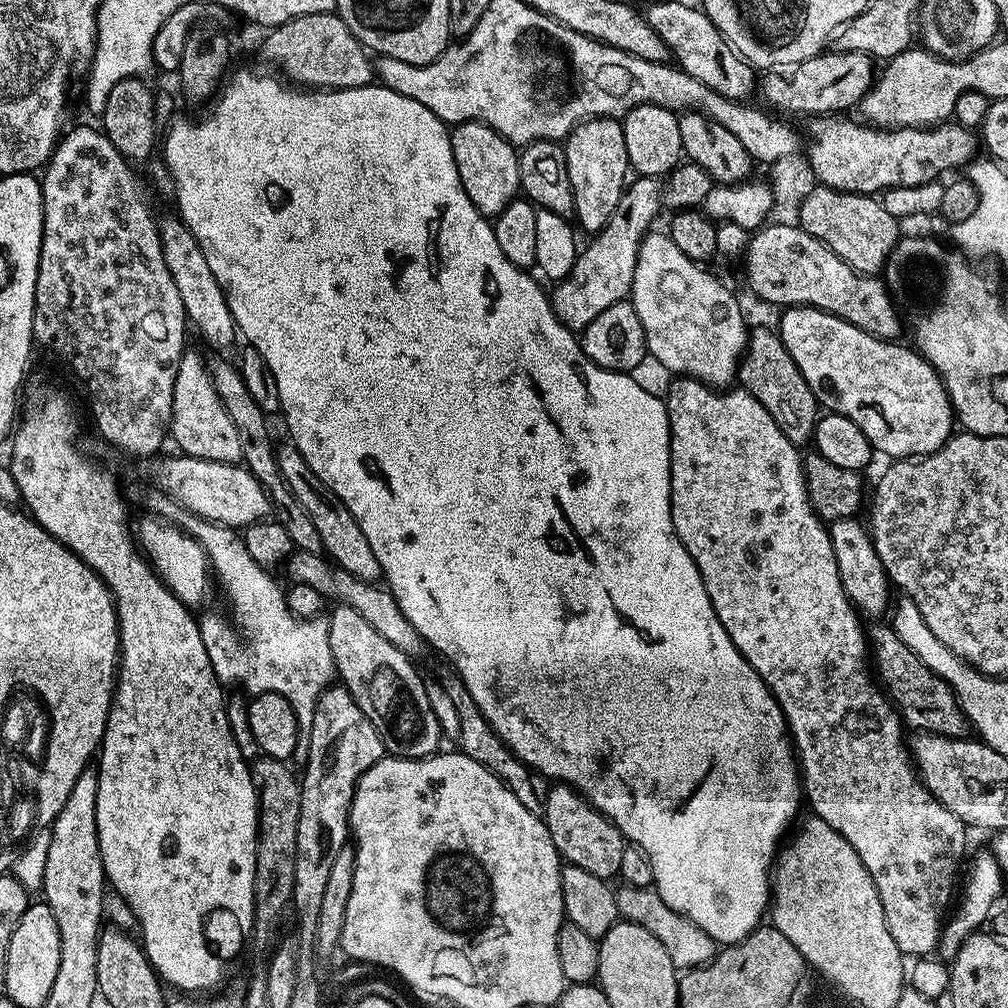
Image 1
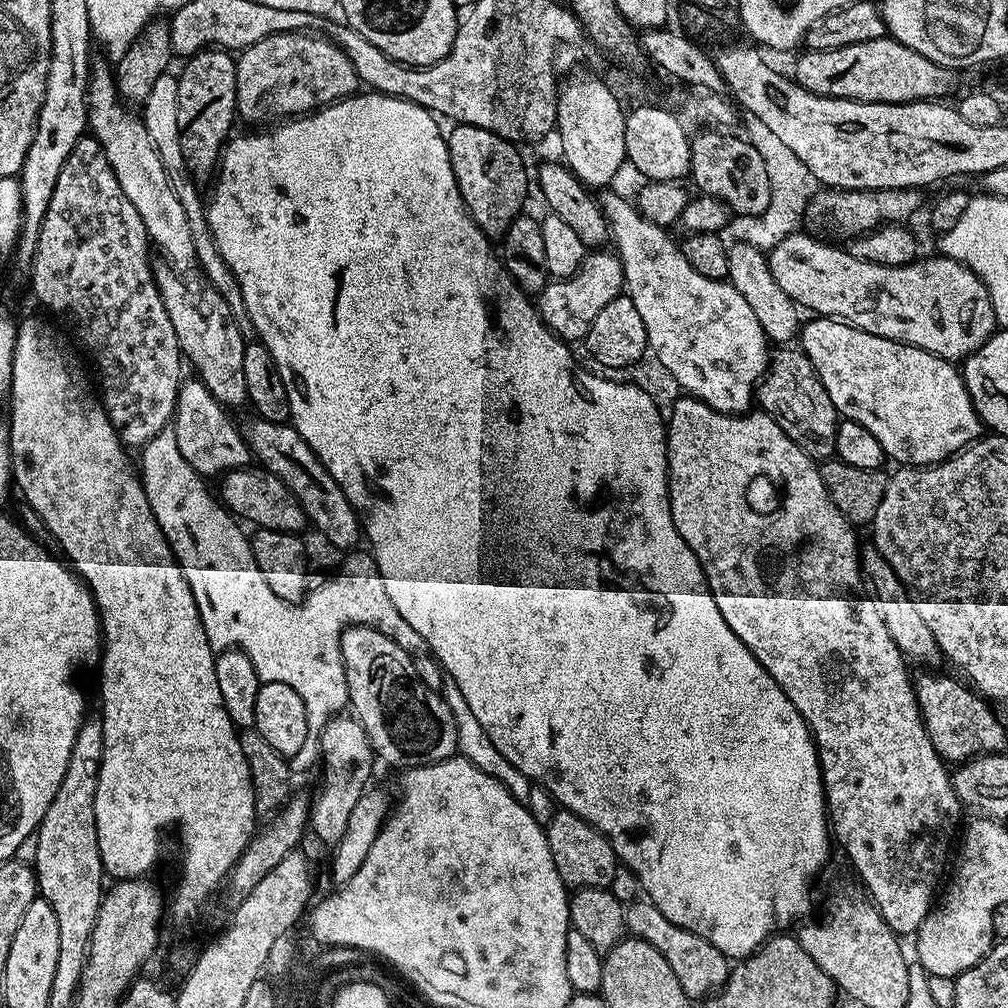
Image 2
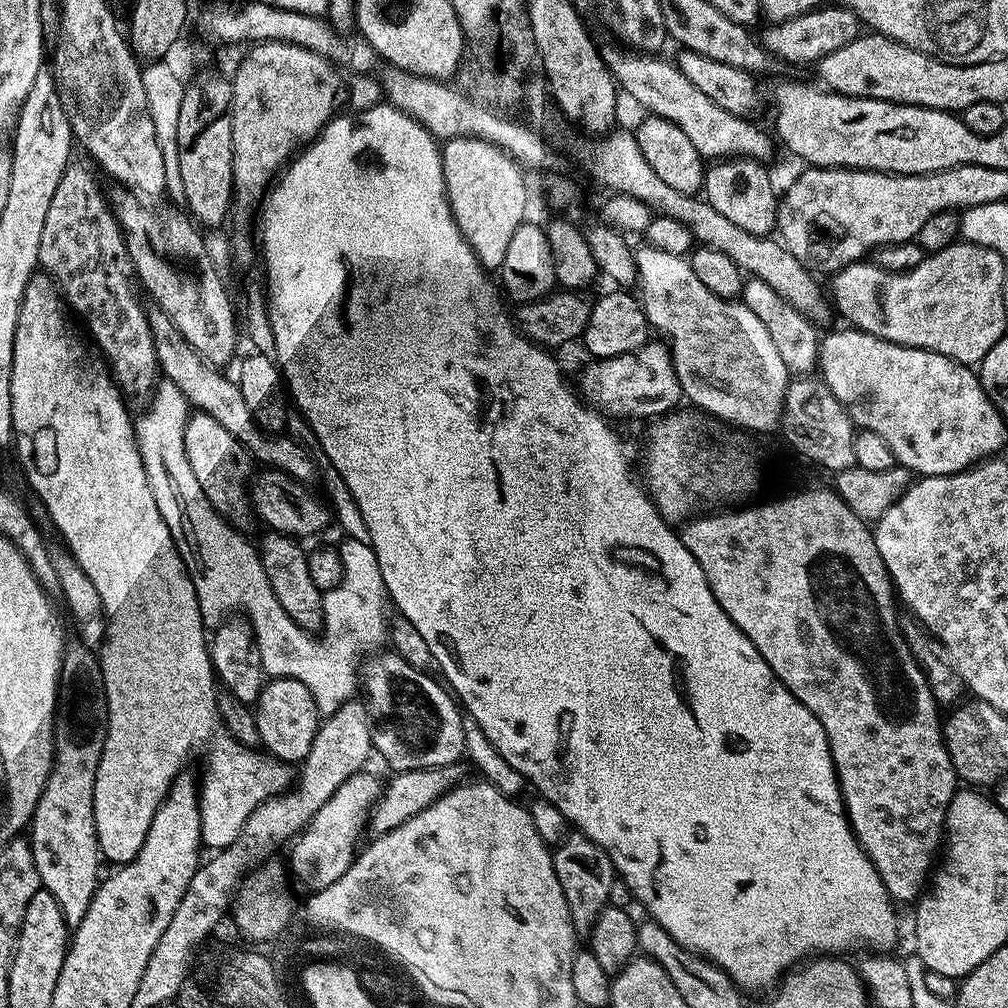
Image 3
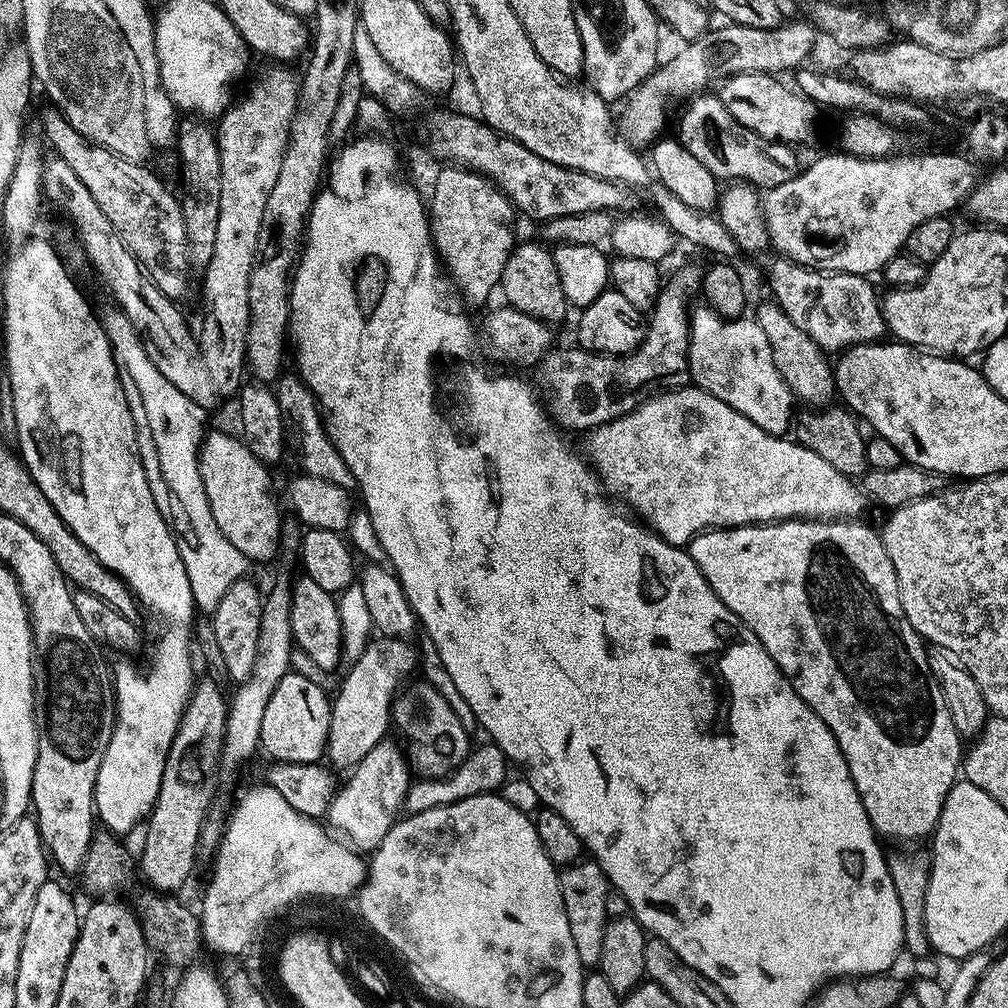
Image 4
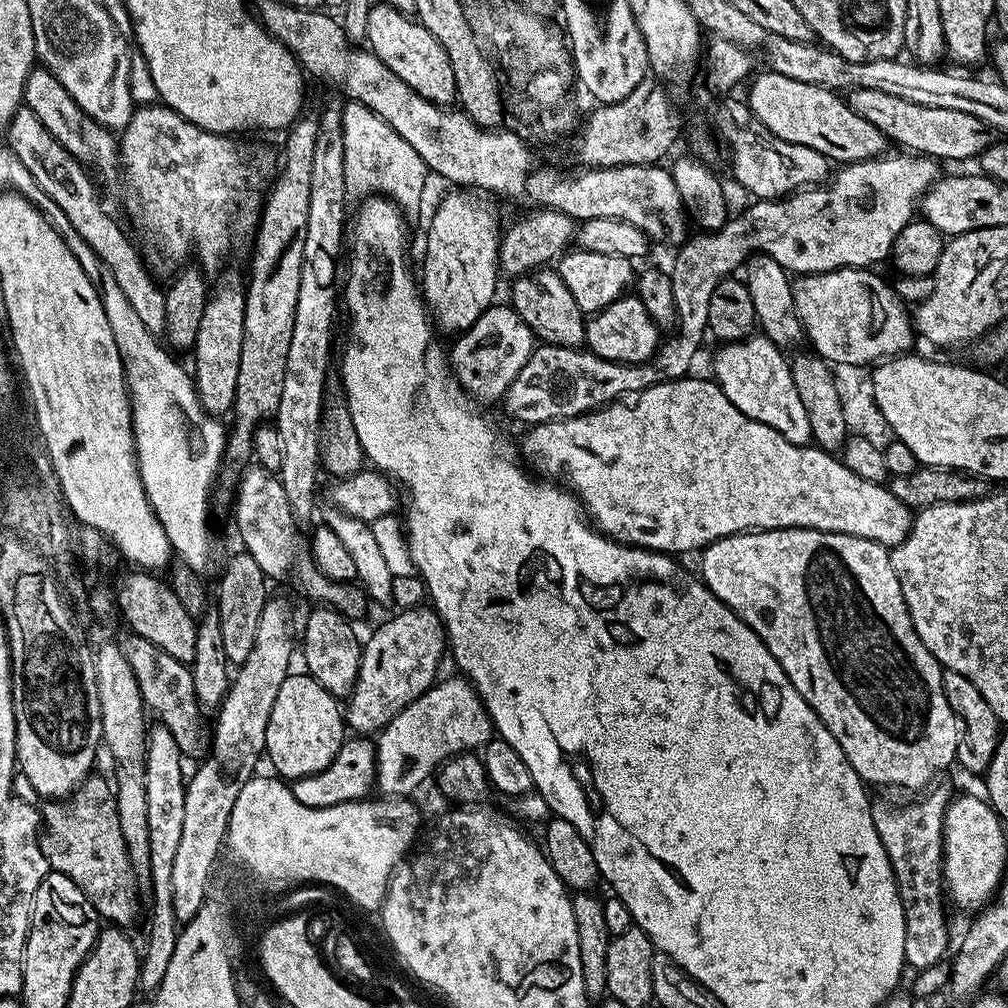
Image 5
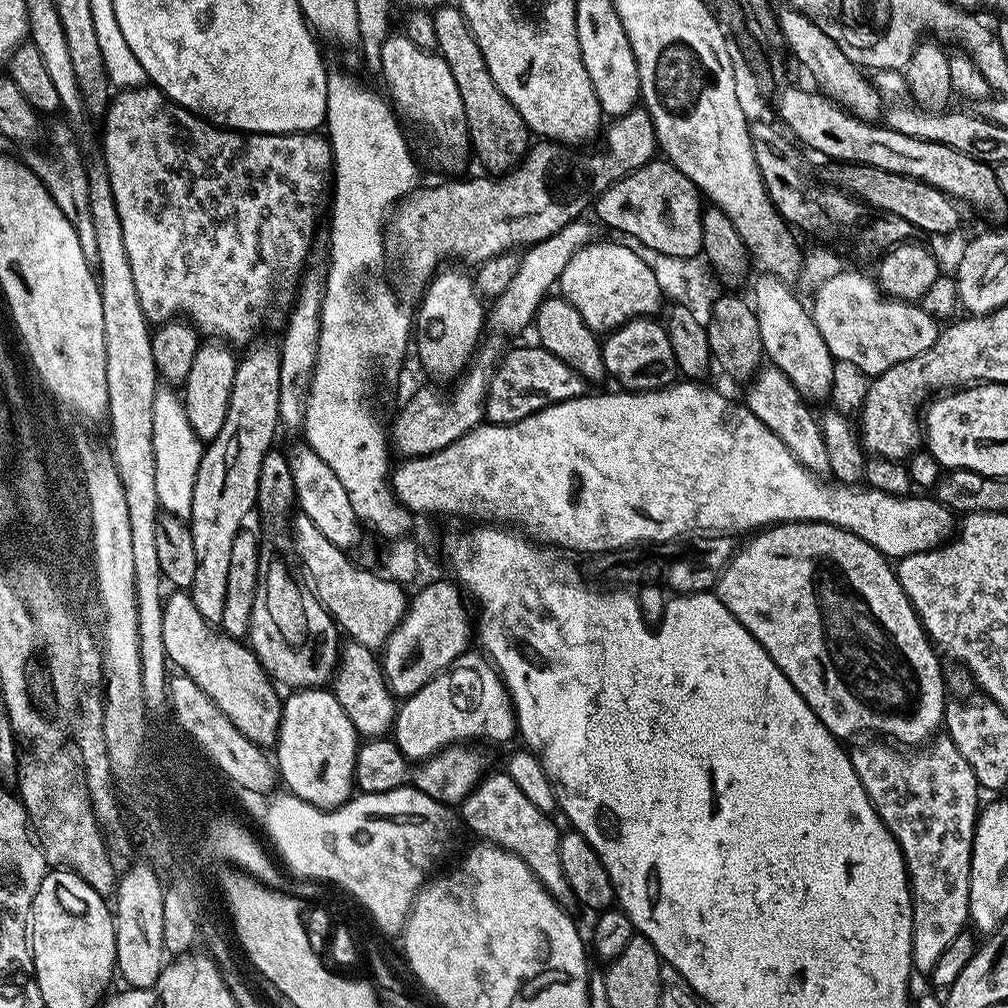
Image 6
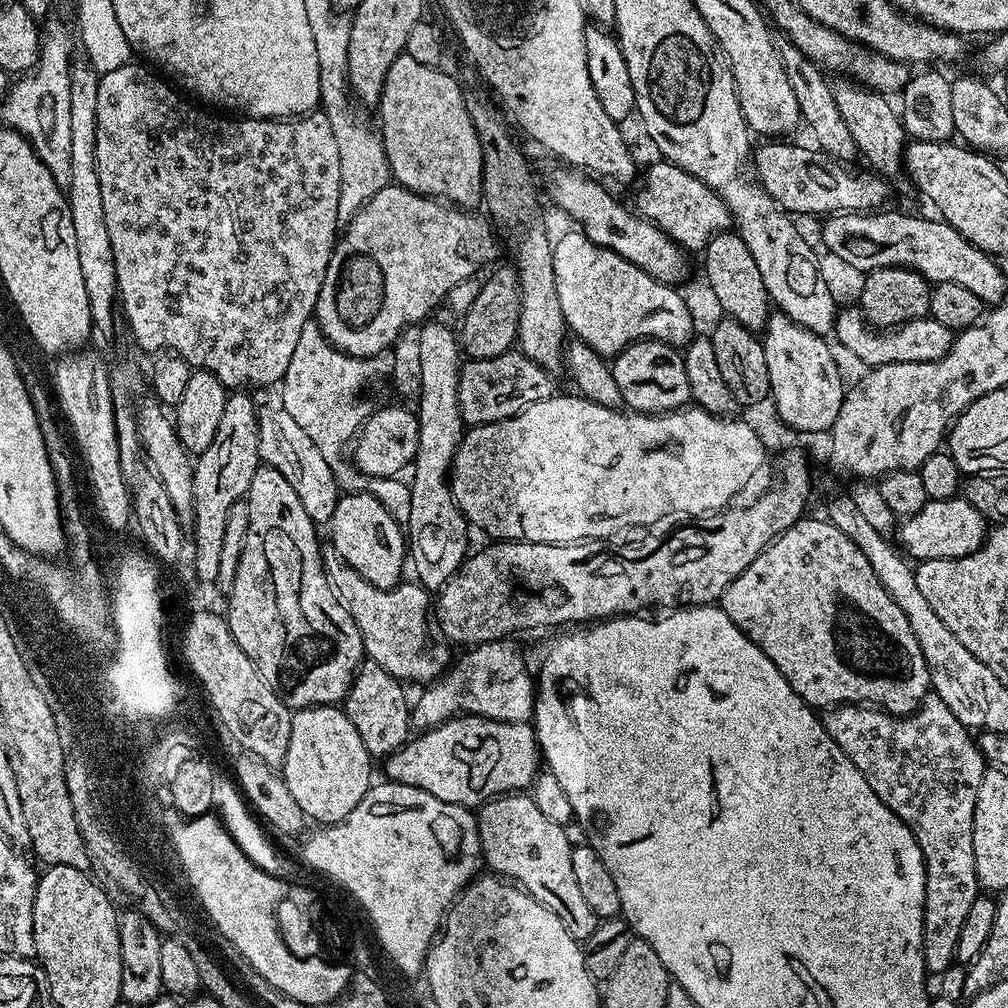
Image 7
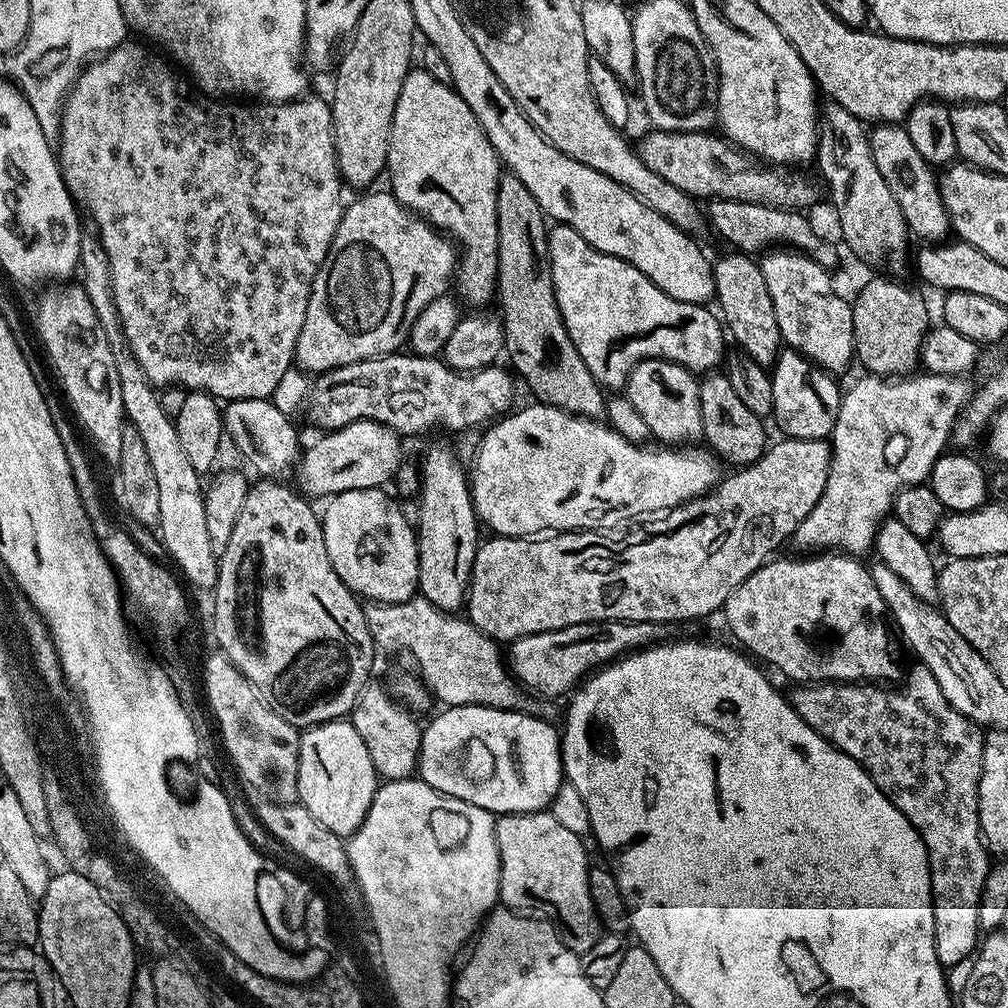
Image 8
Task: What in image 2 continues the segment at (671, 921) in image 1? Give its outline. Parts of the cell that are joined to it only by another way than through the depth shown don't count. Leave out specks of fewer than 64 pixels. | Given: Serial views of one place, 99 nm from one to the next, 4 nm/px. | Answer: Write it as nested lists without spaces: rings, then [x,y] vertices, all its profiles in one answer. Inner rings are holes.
[[[640,898],[627,905],[624,910],[624,926],[629,937],[650,942],[650,946],[654,946],[658,954],[670,962],[670,970],[674,970],[678,986],[682,986],[688,996],[707,998],[727,982],[730,957],[718,950],[718,946],[706,942],[706,938],[682,926],[674,926],[674,922],[670,922],[670,918],[666,918],[666,914],[662,914],[662,910],[658,910],[658,906],[654,906],[651,900]]]

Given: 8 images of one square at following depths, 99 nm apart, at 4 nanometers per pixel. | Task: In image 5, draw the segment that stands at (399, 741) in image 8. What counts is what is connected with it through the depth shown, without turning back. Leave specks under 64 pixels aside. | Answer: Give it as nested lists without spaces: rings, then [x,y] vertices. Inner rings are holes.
[[[316,606],[313,609],[304,620],[304,664],[308,667],[305,668],[307,675],[313,676],[332,696],[347,698],[352,695],[358,678],[361,637],[356,637],[352,629],[353,621],[335,608]]]

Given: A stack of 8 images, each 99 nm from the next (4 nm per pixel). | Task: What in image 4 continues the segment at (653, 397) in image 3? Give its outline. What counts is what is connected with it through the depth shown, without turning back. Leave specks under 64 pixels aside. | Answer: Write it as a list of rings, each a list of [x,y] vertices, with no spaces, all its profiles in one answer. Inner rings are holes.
[[[692,264],[686,265],[669,284],[667,281],[661,287],[660,297],[651,309],[650,327],[644,333],[644,340],[633,352],[627,352],[624,356],[607,356],[605,352],[590,352],[583,346],[557,347],[549,352],[535,369],[537,372],[536,380],[534,379],[538,395],[544,407],[548,409],[549,416],[569,433],[587,433],[593,428],[601,428],[603,424],[609,424],[612,420],[630,414],[651,396],[659,396],[661,392],[672,392],[675,388],[685,387],[690,380],[688,347],[692,333],[688,292],[694,291],[695,288],[697,291],[701,284],[701,269],[696,269]]]

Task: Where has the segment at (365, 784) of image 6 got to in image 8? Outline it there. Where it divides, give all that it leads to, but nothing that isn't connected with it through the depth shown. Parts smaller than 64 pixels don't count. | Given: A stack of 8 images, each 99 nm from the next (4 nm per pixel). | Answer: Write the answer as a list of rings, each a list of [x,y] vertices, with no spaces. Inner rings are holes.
[[[481,704],[444,706],[420,733],[419,779],[425,780],[442,796],[453,796],[470,802],[493,814],[506,812],[538,812],[547,809],[562,781],[561,737],[544,720],[528,716],[524,710],[487,708]]]

